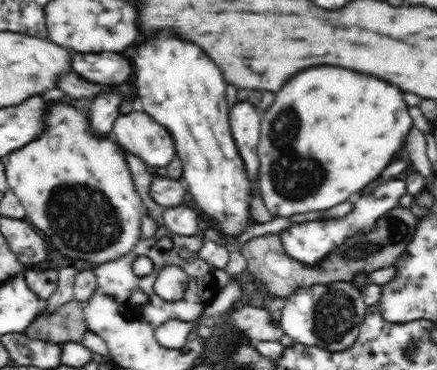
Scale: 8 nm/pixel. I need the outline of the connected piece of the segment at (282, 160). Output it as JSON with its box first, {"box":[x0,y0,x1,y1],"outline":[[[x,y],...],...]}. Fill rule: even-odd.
{"box":[256,67,414,219],"outline":[[[312,67],[294,75],[276,93],[274,105],[261,115],[257,149],[261,164],[256,182],[271,219],[322,211],[353,201],[352,195],[359,196],[364,187],[380,178],[380,173],[398,159],[396,155],[414,127],[403,94],[382,79],[342,67]]]}

